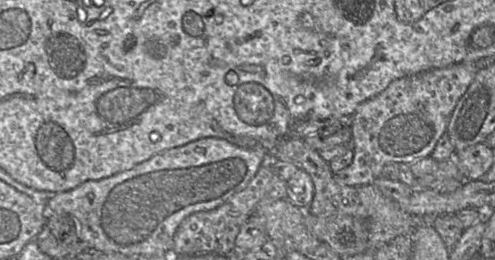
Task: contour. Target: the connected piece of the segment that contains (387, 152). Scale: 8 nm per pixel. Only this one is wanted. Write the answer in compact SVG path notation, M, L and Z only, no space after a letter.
M465 62L405 76L392 81L381 93L359 104L351 116L350 125L353 162L335 175L336 181L346 186L369 185L381 177L382 169L387 164L411 164L430 157L438 140L447 130L457 102L469 88L477 71L476 62Z

